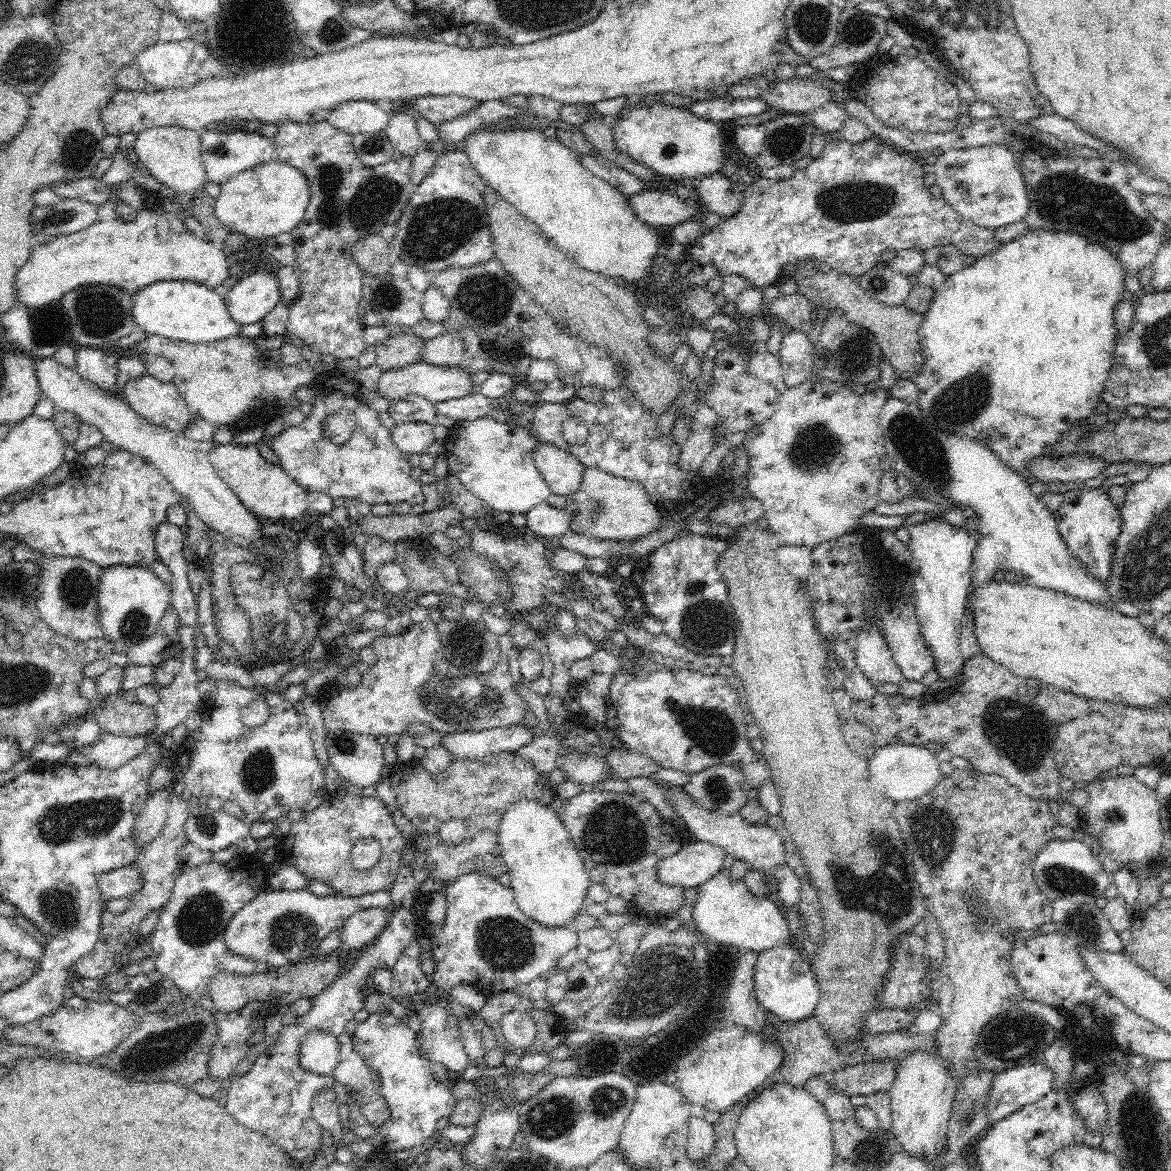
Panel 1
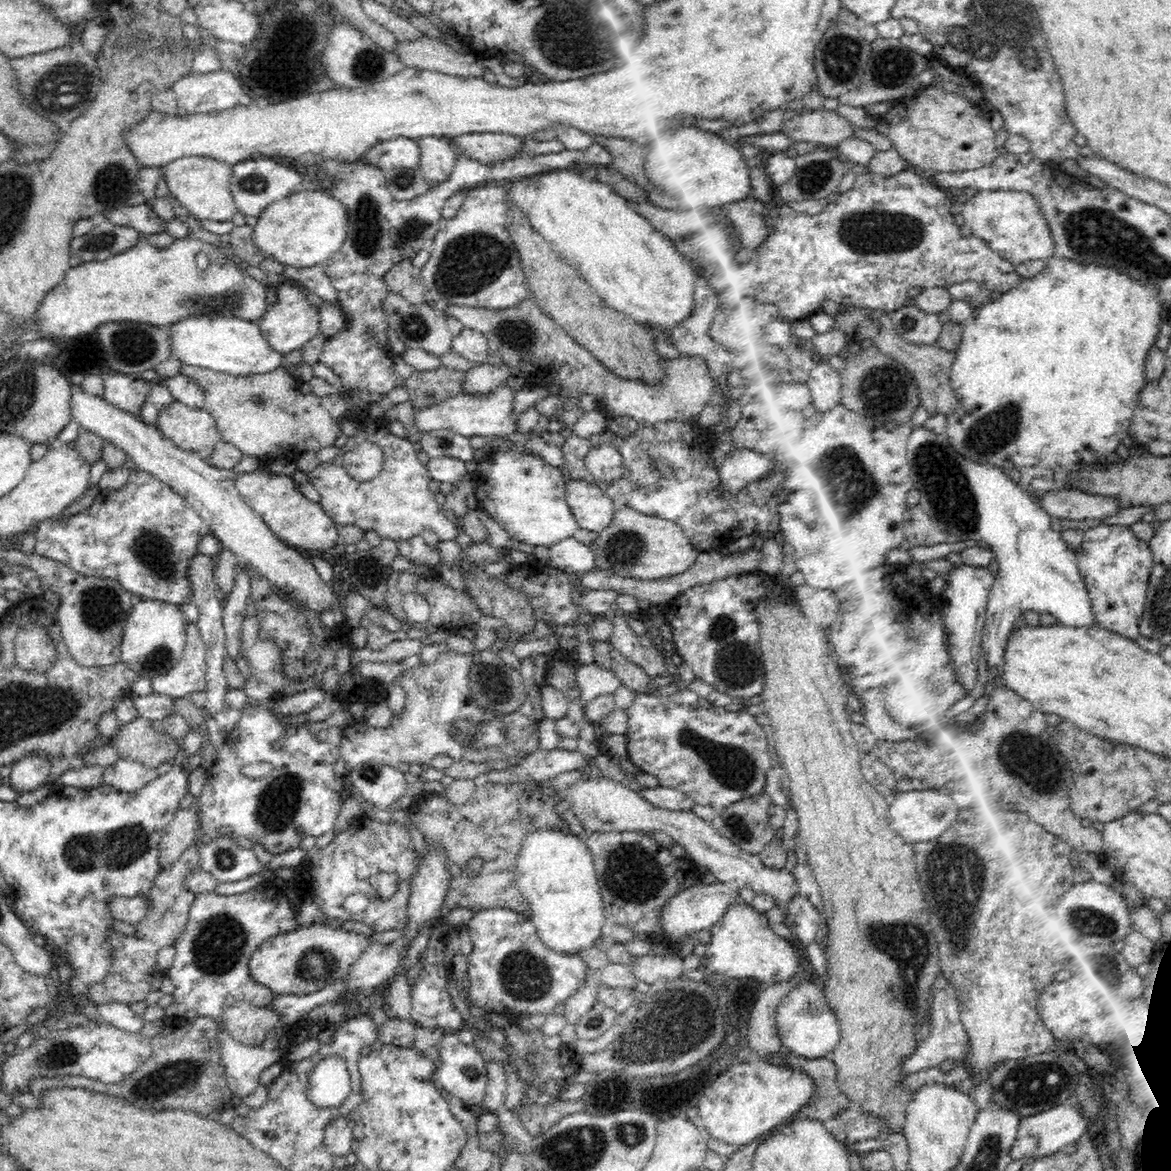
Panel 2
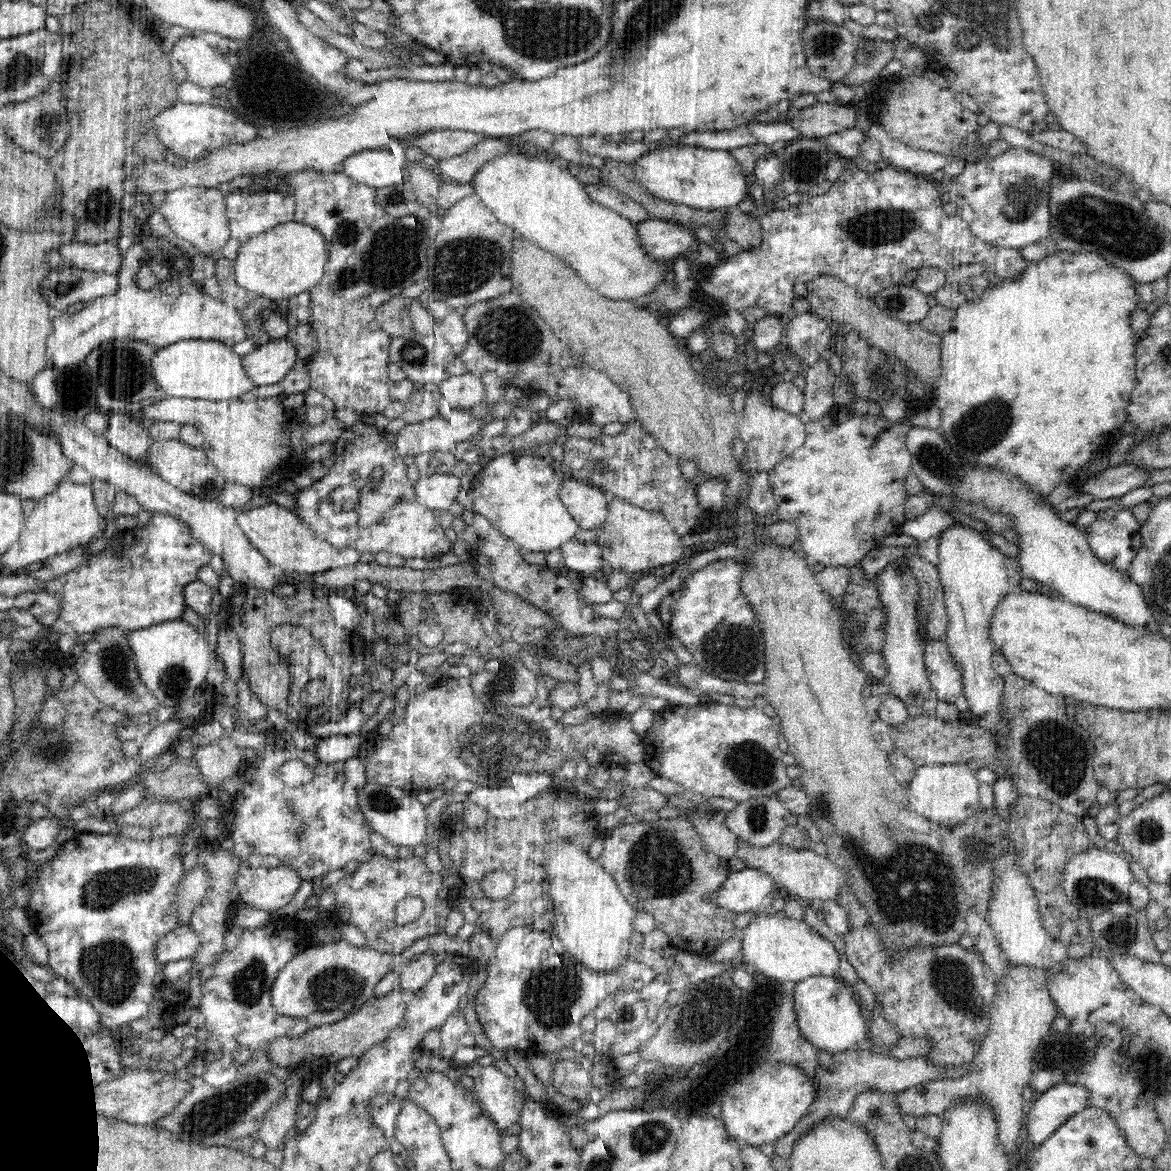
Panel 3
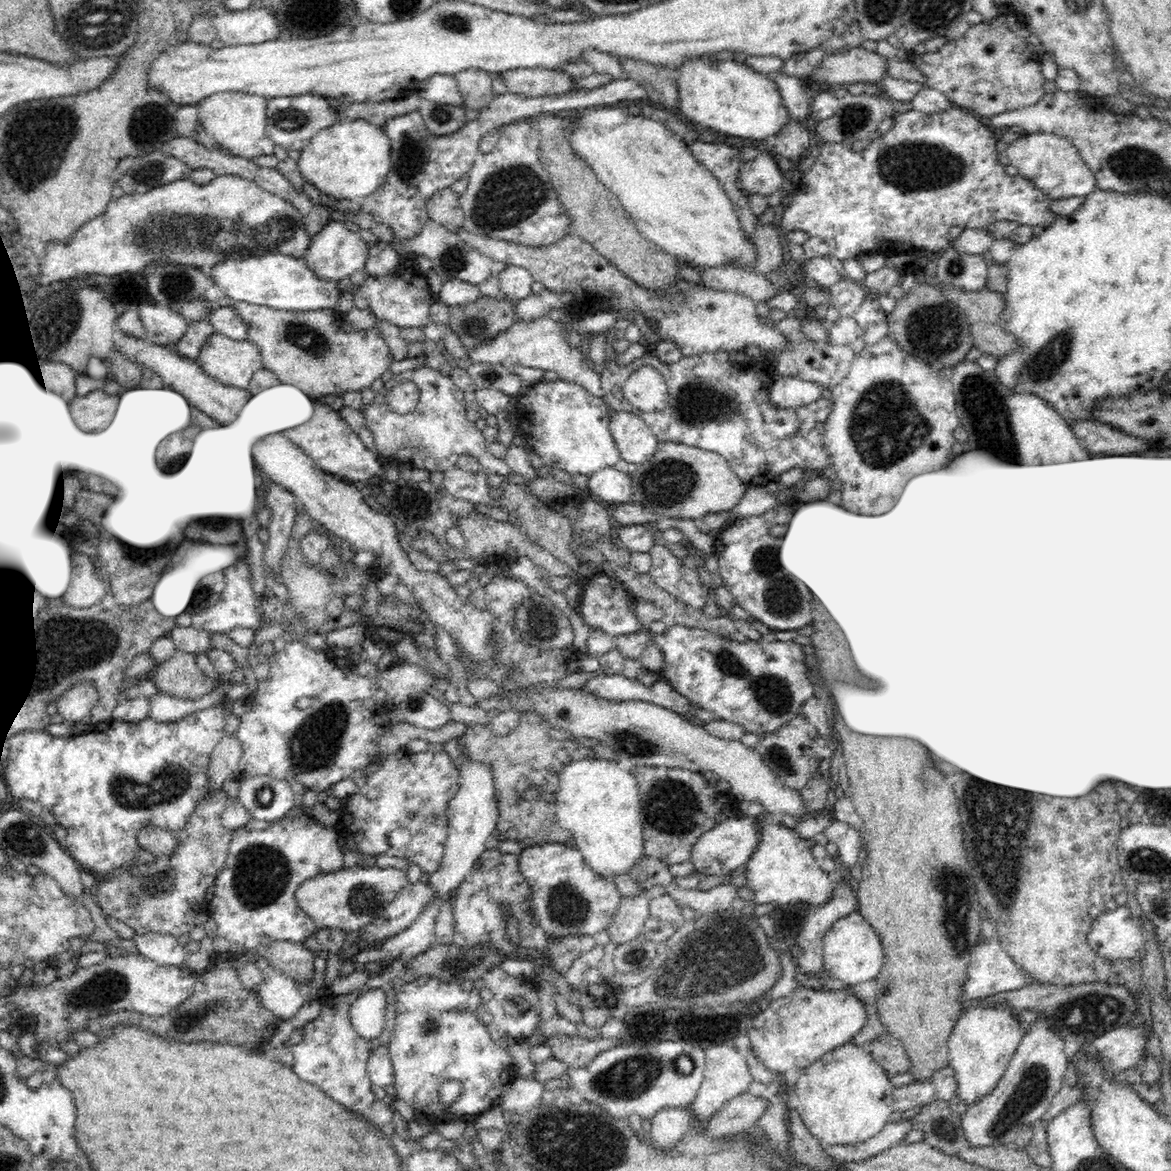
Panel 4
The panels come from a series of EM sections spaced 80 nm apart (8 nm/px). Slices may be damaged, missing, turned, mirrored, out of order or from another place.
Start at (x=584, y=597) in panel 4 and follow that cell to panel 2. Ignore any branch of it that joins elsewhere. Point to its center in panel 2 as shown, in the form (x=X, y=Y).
(x=562, y=670)

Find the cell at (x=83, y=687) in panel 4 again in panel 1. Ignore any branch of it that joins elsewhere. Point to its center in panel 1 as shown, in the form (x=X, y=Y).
(x=3, y=752)

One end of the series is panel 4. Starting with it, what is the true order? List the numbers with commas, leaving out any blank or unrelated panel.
4, 2, 1, 3

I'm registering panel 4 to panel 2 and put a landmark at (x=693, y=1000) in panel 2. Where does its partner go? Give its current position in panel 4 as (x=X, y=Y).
(x=737, y=933)

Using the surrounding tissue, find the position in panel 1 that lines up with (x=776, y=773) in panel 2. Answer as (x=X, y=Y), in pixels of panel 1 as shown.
(x=753, y=732)

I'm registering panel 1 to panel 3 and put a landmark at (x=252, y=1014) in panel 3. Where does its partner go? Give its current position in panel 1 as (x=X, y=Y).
(x=203, y=954)

